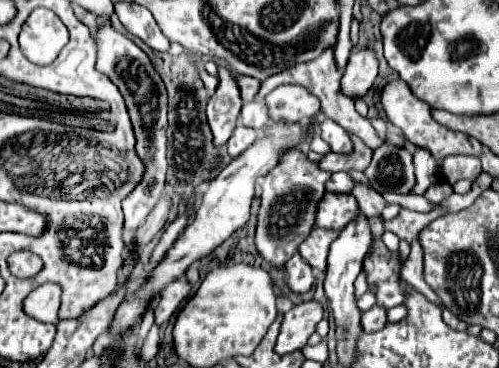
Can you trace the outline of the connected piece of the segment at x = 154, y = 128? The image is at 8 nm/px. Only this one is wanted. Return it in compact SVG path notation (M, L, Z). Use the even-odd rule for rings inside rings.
M98 17L98 29L96 29L96 47L98 47L98 59L96 59L96 69L104 75L108 75L108 79L120 89L132 125L134 125L134 133L136 133L136 151L140 155L140 159L146 165L146 173L142 183L122 201L122 209L124 209L124 231L136 231L138 225L144 223L146 215L154 209L154 205L158 203L158 199L162 197L162 189L164 189L164 177L166 177L166 89L164 83L160 79L160 75L156 73L154 65L150 63L148 55L136 45L132 43L126 35L118 33L112 23L110 17Z

